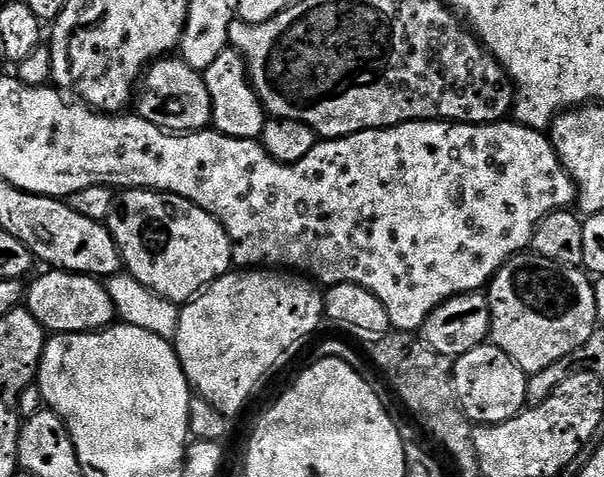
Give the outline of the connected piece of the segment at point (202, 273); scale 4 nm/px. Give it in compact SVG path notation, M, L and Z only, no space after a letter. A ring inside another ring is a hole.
M125 190L113 201L106 225L118 244L127 273L156 294L161 294L168 302L191 302L197 294L203 294L212 283L233 269L233 240L226 228L222 228L210 212L177 194L165 194L158 190Z

